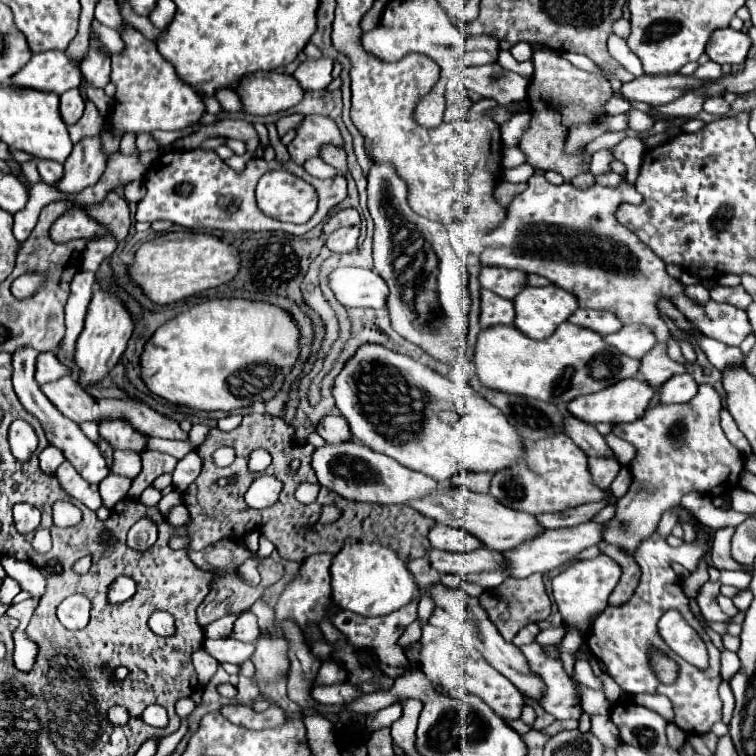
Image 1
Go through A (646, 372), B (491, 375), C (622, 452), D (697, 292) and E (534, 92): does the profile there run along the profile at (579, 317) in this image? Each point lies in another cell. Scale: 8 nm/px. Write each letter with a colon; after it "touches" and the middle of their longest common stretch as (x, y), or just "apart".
A: apart
B: touches (586, 327)
C: apart
D: apart
E: apart

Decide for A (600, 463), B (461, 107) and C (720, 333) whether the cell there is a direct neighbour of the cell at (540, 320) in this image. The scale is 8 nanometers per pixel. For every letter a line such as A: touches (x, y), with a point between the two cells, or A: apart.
A: apart
B: apart
C: touches (568, 291)

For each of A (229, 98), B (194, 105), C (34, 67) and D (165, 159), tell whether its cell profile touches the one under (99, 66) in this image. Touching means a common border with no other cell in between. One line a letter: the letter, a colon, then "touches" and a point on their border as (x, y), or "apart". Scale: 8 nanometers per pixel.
A: apart
B: touches (110, 69)
C: touches (80, 69)
D: apart

